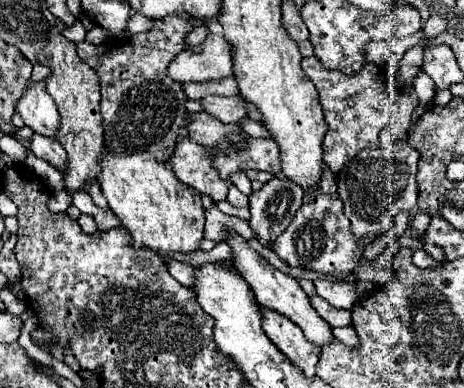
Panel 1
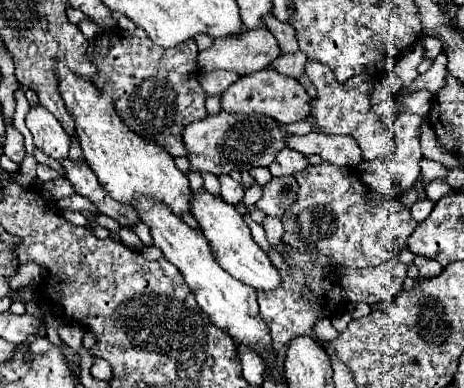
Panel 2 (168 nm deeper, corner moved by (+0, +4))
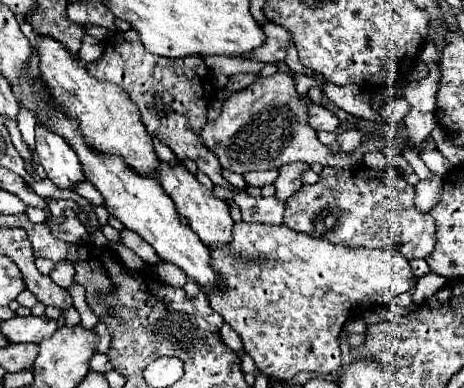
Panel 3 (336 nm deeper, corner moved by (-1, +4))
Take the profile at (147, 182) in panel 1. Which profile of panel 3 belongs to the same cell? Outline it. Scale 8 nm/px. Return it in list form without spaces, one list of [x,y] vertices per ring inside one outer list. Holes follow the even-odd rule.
[[[36,36],[36,50],[40,58],[40,74],[46,80],[54,100],[64,106],[68,116],[74,116],[78,122],[84,140],[94,146],[94,150],[102,154],[116,154],[126,160],[134,172],[140,172],[142,176],[154,176],[154,170],[158,166],[158,156],[152,146],[152,136],[146,132],[138,106],[130,100],[130,94],[126,94],[118,84],[102,82],[88,74],[86,66],[76,60],[58,40],[50,36]]]

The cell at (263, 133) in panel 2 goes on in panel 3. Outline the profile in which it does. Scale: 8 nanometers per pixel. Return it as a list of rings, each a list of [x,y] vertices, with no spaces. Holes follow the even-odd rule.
[[[278,70],[274,76],[258,78],[248,88],[234,92],[228,100],[224,100],[222,116],[214,124],[206,126],[206,138],[202,140],[204,146],[218,156],[222,168],[238,174],[280,168],[292,162],[318,162],[332,168],[354,168],[362,162],[362,150],[350,154],[332,154],[330,148],[316,138],[316,130],[310,128],[308,116],[310,114],[306,100],[296,92],[296,82],[292,74],[288,74],[286,70]]]

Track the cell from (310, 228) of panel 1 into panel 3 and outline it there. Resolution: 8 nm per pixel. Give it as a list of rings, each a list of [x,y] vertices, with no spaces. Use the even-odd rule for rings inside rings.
[[[324,168],[318,184],[302,186],[290,196],[284,224],[312,238],[326,238],[348,248],[394,248],[408,260],[426,258],[436,244],[434,218],[414,206],[414,186],[396,168]]]

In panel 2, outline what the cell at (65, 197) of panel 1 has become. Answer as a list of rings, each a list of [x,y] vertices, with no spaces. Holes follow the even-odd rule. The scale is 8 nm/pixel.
[[[73,194],[73,196],[69,196],[69,198],[61,198],[61,200],[57,202],[57,206],[59,206],[61,210],[77,210],[77,212],[89,210],[96,215],[100,214],[97,207],[92,202],[89,202],[87,198],[83,198],[81,194]]]

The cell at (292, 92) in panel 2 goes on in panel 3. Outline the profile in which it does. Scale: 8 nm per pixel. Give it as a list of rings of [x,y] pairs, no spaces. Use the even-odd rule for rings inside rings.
[[[310,102],[308,104],[308,112],[310,112],[310,126],[314,130],[324,130],[324,132],[336,132],[338,130],[340,122],[338,122],[338,118],[330,110]]]

